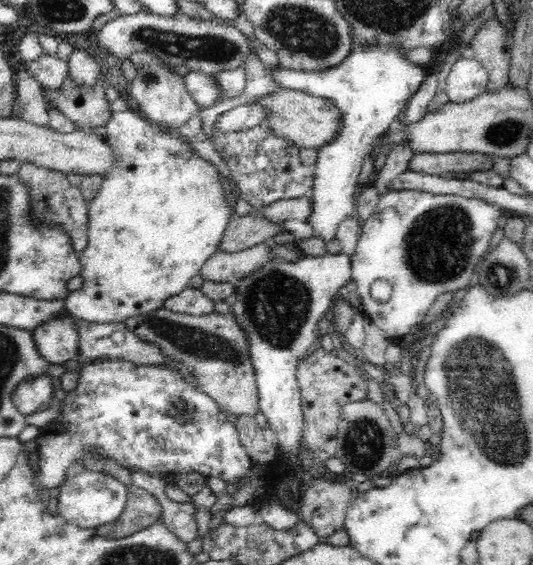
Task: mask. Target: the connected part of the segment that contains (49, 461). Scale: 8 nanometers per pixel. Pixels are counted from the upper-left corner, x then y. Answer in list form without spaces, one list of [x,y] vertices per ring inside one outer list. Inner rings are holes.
[[[104,357],[95,362],[84,361],[80,364],[80,368],[77,371],[79,373],[78,383],[76,388],[67,392],[66,399],[62,401],[62,413],[40,428],[40,436],[36,437],[36,444],[38,444],[36,450],[38,451],[39,462],[38,470],[32,473],[32,477],[35,480],[35,488],[38,488],[39,492],[44,490],[44,488],[51,489],[61,485],[66,478],[66,471],[69,470],[69,467],[75,462],[82,463],[86,455],[102,455],[108,457],[108,459],[116,459],[118,464],[126,467],[129,472],[132,469],[142,469],[152,475],[164,476],[164,474],[175,475],[184,471],[186,473],[188,471],[196,471],[202,473],[206,478],[220,476],[225,481],[226,486],[238,483],[250,468],[252,460],[248,453],[246,453],[246,449],[244,449],[243,438],[238,434],[235,424],[228,420],[228,416],[225,412],[222,412],[219,405],[210,396],[194,387],[192,383],[188,383],[186,378],[182,377],[182,373],[178,373],[176,369],[162,364],[138,364],[122,358],[109,359]]]

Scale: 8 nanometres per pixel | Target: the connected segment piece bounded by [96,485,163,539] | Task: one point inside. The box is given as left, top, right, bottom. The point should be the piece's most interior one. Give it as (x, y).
(143, 509)

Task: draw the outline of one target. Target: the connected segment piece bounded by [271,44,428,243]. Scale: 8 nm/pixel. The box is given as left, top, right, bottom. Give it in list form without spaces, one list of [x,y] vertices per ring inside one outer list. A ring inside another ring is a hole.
[[[380,44],[356,45],[338,67],[325,72],[303,73],[280,67],[272,77],[282,88],[306,91],[311,95],[330,99],[344,115],[341,132],[329,145],[317,148],[314,182],[312,184],[312,212],[308,223],[313,228],[310,237],[320,237],[324,242],[336,238],[338,224],[356,213],[354,195],[360,189],[358,175],[366,154],[385,128],[394,123],[404,110],[409,98],[428,77],[428,66],[408,62],[400,48],[380,50]]]

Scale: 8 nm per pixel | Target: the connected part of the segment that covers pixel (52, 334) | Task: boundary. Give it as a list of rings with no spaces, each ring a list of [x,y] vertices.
[[[70,315],[64,320],[51,320],[33,329],[38,350],[53,364],[74,358],[79,347],[79,320]]]

